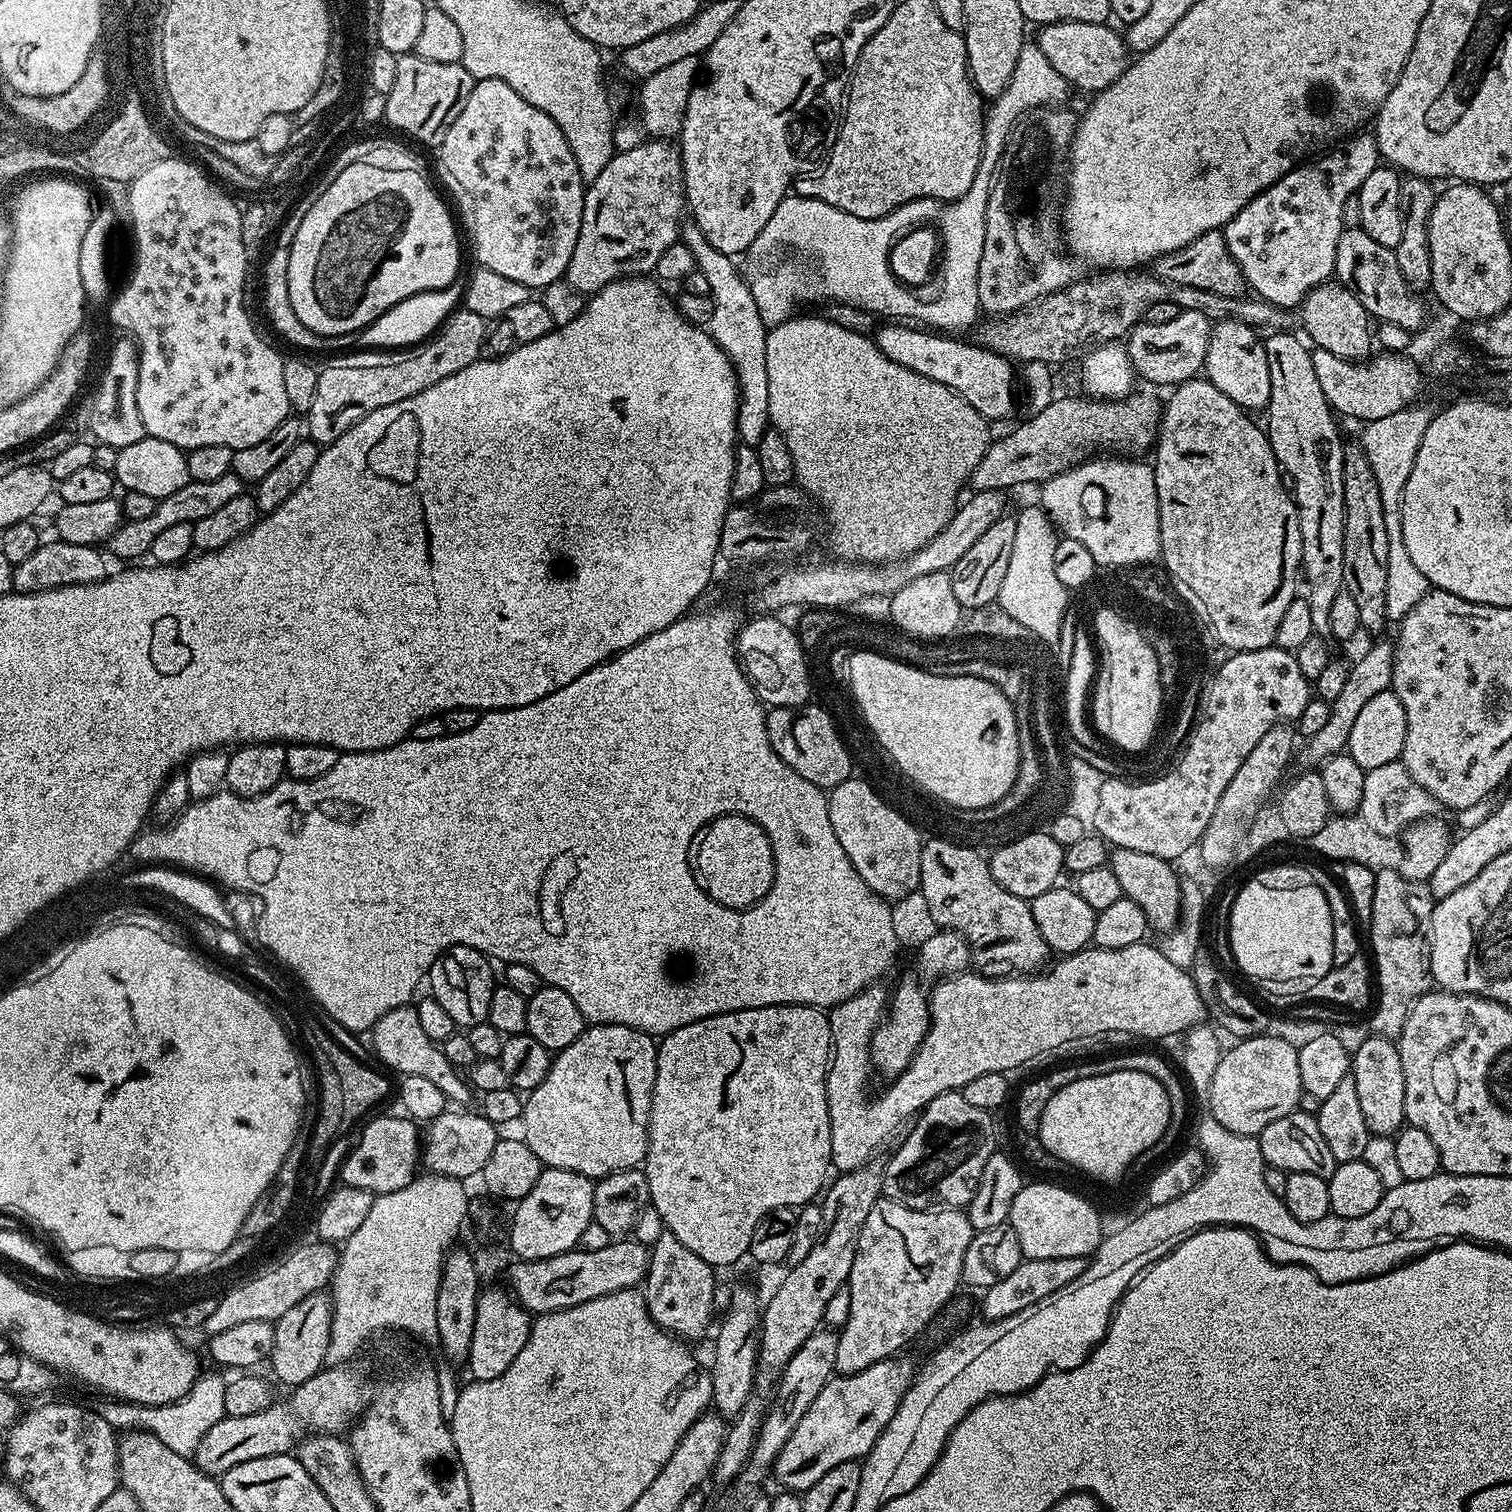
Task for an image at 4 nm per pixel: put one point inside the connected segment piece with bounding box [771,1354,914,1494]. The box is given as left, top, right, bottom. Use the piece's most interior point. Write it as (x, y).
(843, 1423)

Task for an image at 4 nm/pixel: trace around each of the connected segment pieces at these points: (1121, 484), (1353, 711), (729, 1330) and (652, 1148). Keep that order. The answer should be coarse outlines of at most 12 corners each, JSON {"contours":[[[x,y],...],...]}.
{"contours":[[[1096,459],[1040,507],[1097,565],[1160,556],[1153,465]],[[1377,639],[1349,667],[1330,722],[1305,743],[1305,765],[1347,749],[1362,706],[1391,689],[1394,647]],[[733,1288],[710,1367],[712,1404],[735,1419],[755,1389],[760,1301]],[[828,1012],[656,1049],[642,1171],[713,1269],[832,1168]]]}

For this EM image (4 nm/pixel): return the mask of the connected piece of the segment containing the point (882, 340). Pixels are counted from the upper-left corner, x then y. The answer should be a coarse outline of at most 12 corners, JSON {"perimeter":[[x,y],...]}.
{"perimeter":[[904,322],[877,350],[953,388],[989,422],[1015,410],[1014,364]]}

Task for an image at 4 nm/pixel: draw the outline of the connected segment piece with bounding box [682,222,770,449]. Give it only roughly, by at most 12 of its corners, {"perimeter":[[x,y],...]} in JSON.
{"perimeter":[[695,223],[682,242],[710,282],[706,325],[736,372],[736,435],[770,431],[768,329],[737,261]]}

